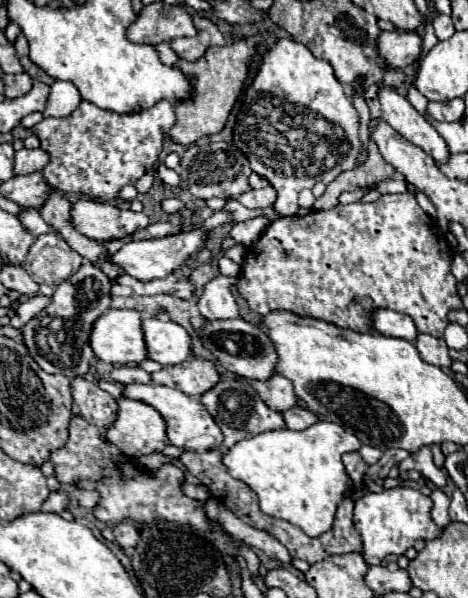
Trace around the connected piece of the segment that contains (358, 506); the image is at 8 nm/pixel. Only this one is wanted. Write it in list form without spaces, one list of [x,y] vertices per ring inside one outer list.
[[[391,488],[381,492],[369,492],[363,498],[355,500],[353,510],[353,524],[361,536],[363,542],[363,560],[367,564],[381,564],[381,560],[389,554],[401,556],[411,546],[415,546],[417,540],[433,540],[443,534],[443,528],[439,528],[431,518],[433,500],[425,496],[423,492],[415,488]]]

